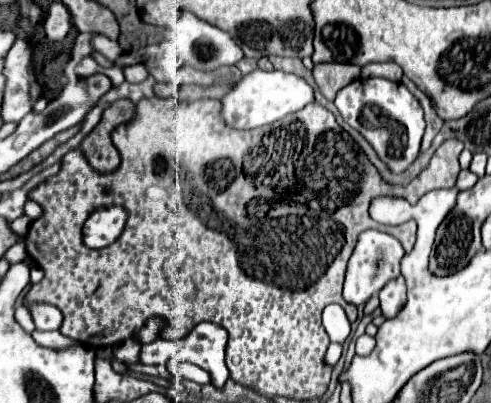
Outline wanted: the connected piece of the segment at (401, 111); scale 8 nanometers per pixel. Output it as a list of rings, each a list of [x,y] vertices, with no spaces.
[[[376,77],[356,79],[352,81],[352,85],[346,85],[338,91],[334,103],[344,121],[370,141],[378,157],[386,161],[386,165],[394,173],[400,173],[412,165],[412,161],[420,153],[420,141],[424,135],[424,111],[420,101],[406,89],[406,85]]]

